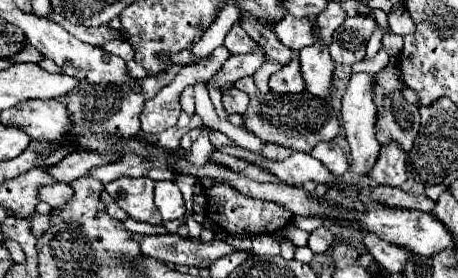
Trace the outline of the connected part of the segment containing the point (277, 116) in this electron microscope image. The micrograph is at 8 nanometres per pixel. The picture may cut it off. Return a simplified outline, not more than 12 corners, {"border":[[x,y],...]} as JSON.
{"border":[[254,77],[244,125],[262,141],[308,153],[340,133],[338,115],[308,91],[262,95]]}

